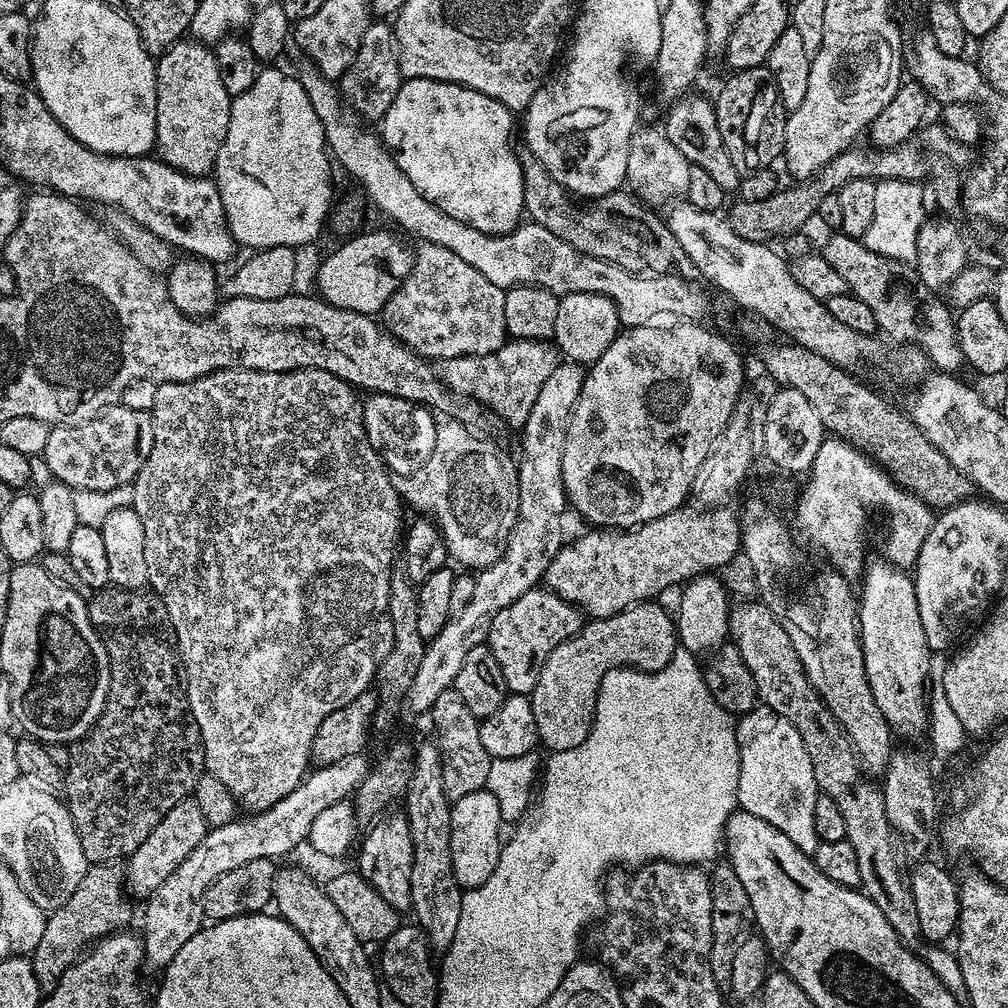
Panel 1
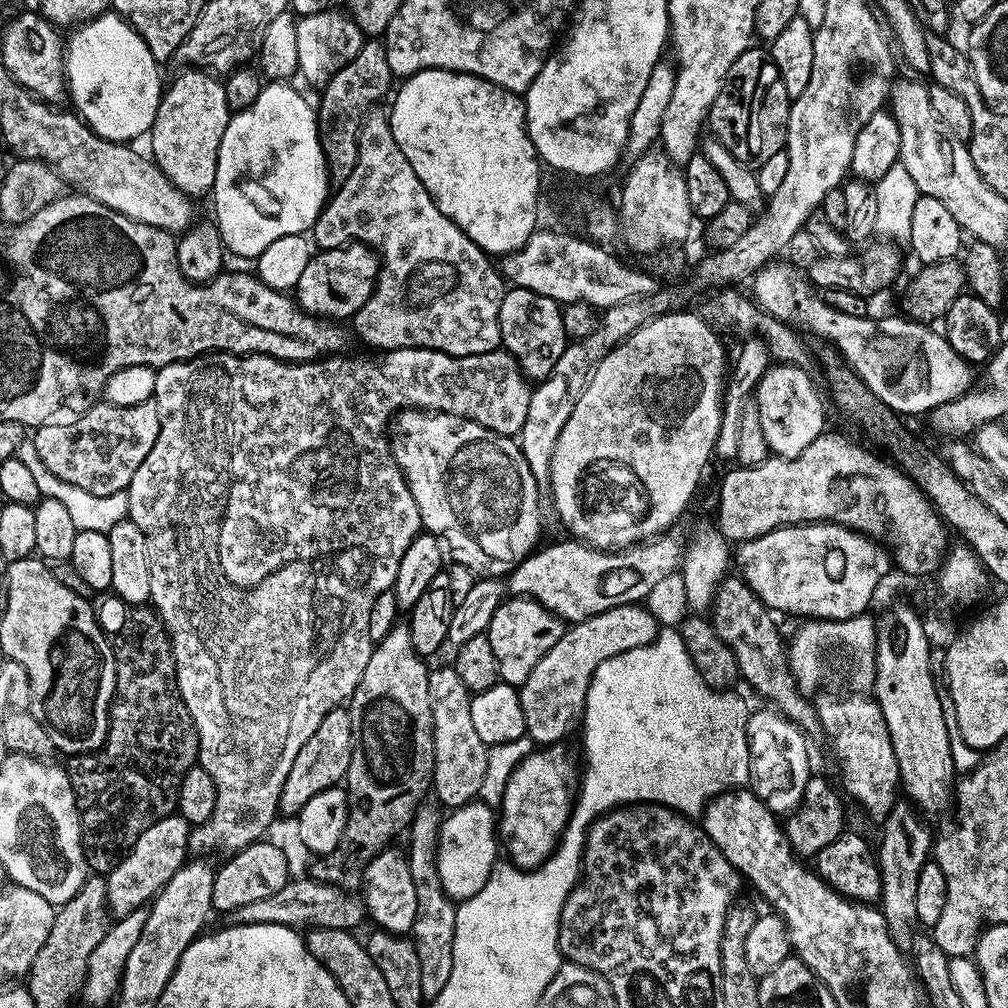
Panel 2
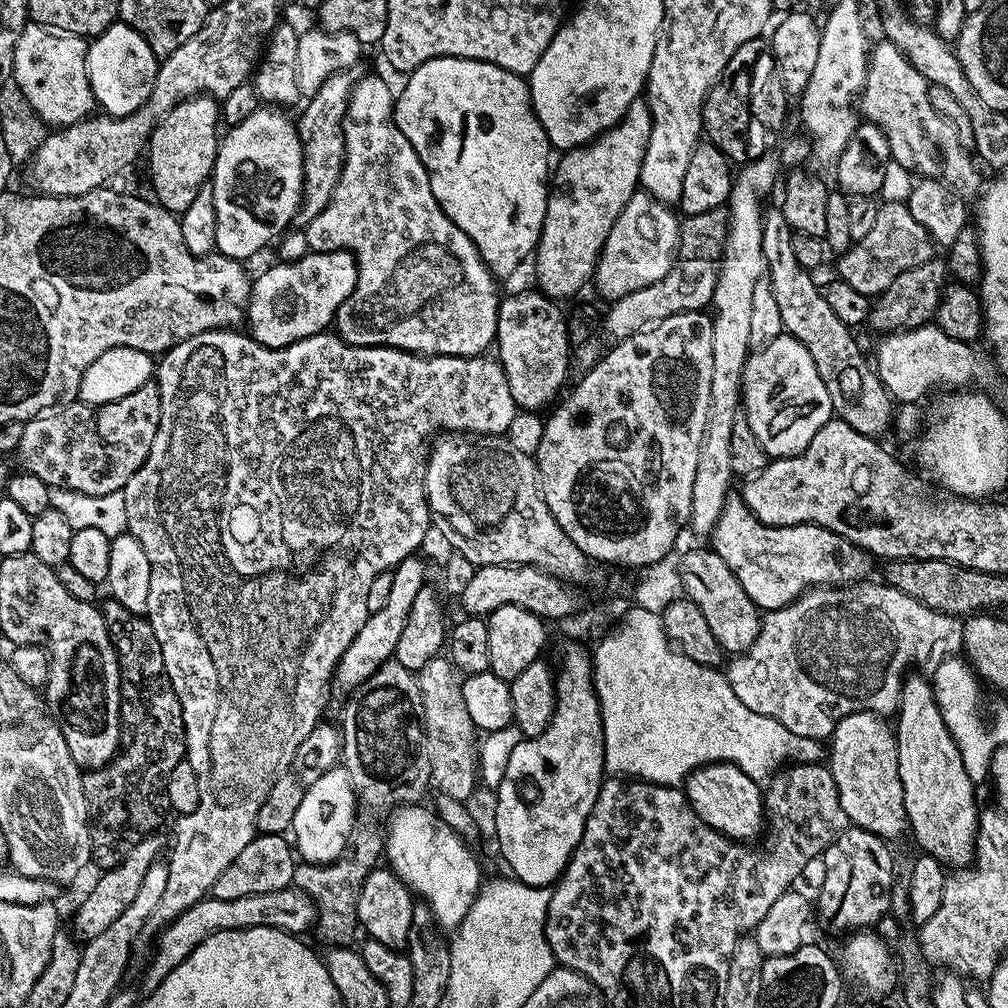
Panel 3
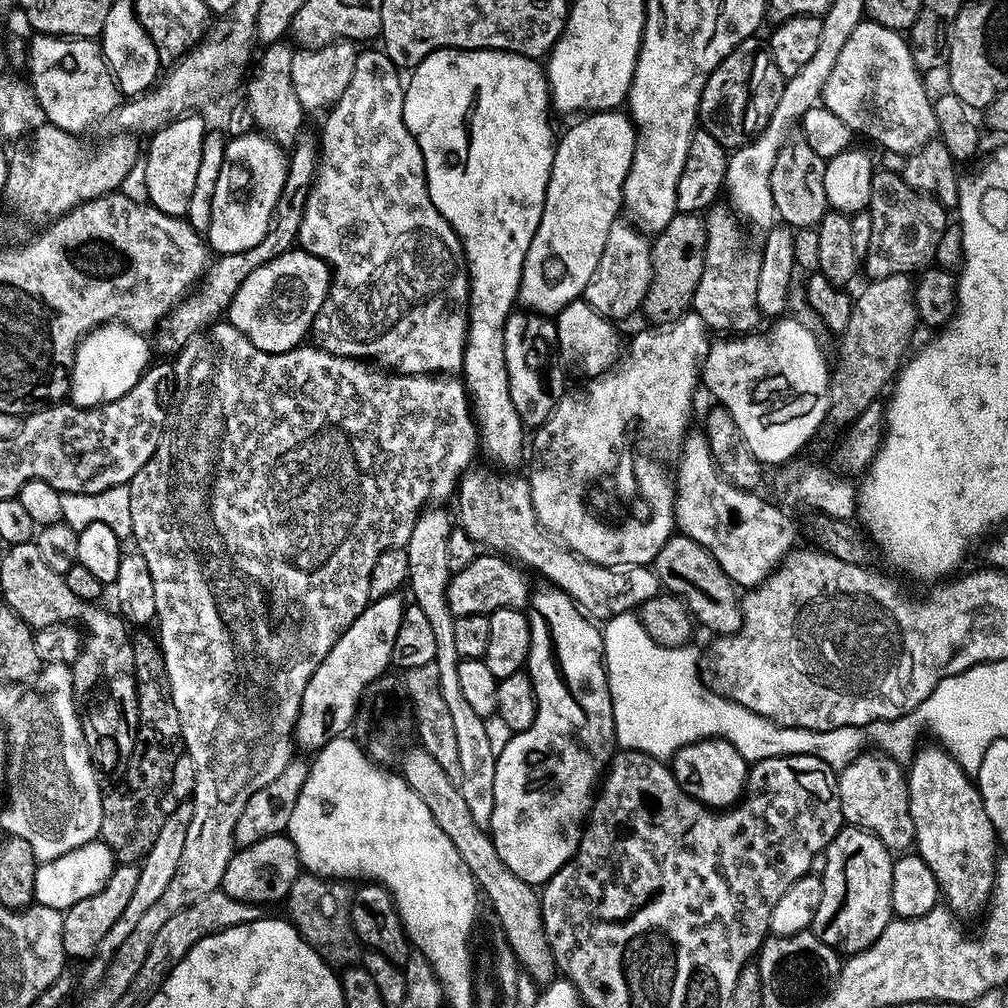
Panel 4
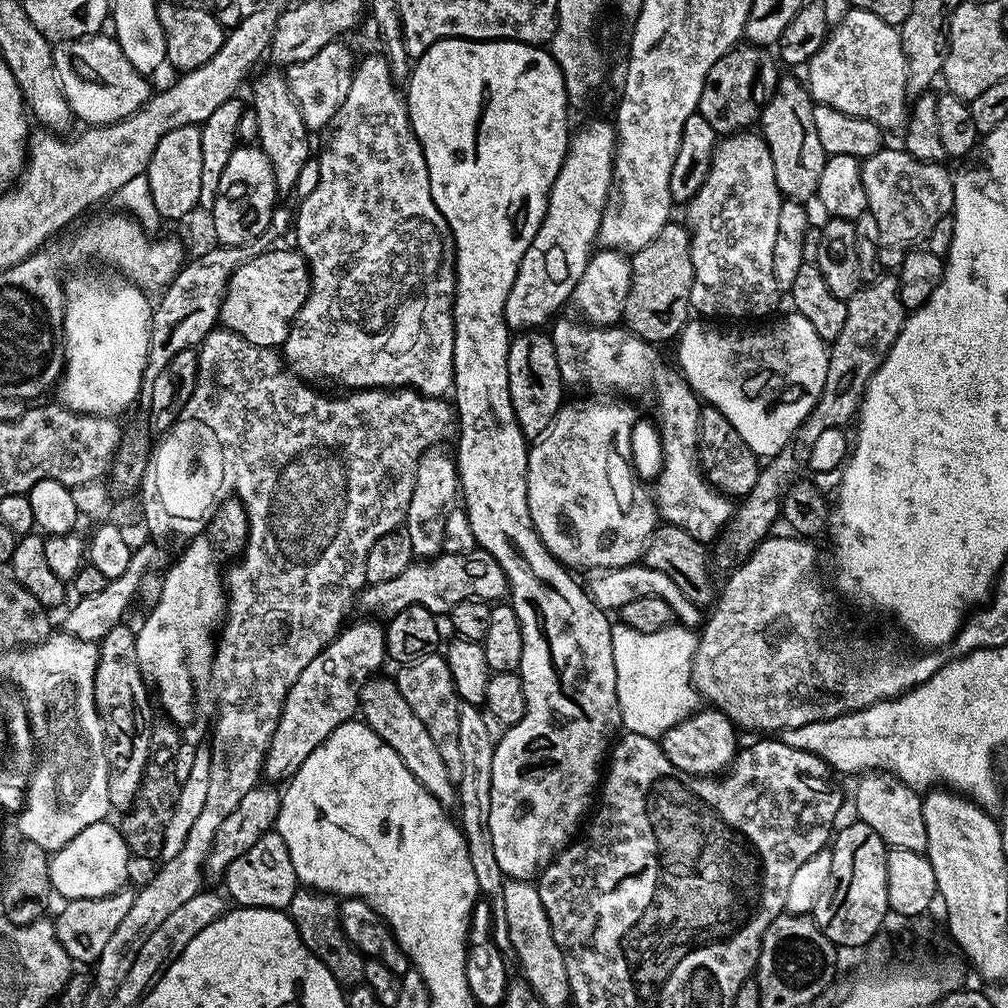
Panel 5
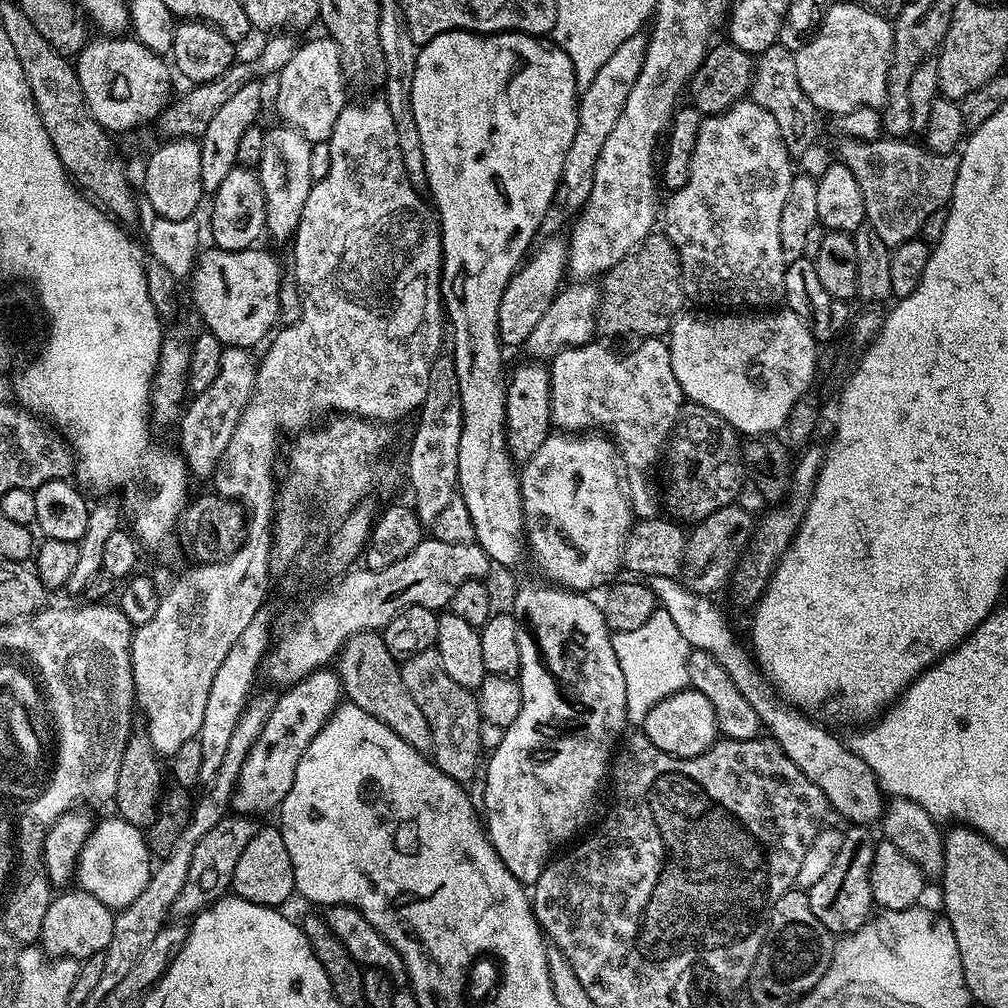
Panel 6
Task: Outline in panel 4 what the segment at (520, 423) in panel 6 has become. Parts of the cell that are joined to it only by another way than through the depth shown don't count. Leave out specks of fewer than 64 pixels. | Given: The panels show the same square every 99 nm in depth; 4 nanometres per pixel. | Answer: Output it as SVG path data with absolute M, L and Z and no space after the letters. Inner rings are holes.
M516 310L504 322L504 371L510 382L510 402L512 408L518 410L521 425L528 427L529 424L532 430L548 421L566 391L566 368L555 344L555 319L538 312Z

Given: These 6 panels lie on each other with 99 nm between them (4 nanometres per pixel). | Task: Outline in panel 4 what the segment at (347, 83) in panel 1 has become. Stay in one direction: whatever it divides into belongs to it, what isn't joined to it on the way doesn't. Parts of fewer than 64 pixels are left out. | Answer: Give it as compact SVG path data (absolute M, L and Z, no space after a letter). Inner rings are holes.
M302 134L291 145L288 156L288 173L286 182L282 186L282 194L278 198L276 214L272 217L272 225L268 228L266 238L258 242L258 246L250 246L239 250L228 250L211 261L207 272L197 283L196 287L165 316L159 328L154 333L154 348L160 352L179 353L180 349L200 335L205 328L217 323L227 313L234 294L238 294L238 286L246 282L246 278L253 270L258 270L266 262L278 258L278 254L291 252L300 238L302 216L306 214L306 204L312 193L316 181L316 169L320 163L318 140L315 135Z

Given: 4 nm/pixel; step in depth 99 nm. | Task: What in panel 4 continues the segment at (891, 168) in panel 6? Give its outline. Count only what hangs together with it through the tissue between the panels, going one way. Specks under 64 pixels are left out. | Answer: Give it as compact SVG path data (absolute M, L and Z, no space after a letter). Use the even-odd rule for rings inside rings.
M887 170L873 175L872 197L866 211L872 216L870 246L862 258L862 272L868 280L890 278L890 274L912 274L923 269L935 257L938 242L950 223L949 213L935 196L915 192L900 172Z

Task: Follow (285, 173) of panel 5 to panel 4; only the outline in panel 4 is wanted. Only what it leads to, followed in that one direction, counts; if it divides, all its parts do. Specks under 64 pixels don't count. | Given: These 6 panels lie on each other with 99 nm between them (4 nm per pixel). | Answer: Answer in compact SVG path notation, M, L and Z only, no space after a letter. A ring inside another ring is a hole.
M281 42L267 45L261 56L259 53L246 80L246 88L248 84L246 103L250 106L250 114L254 114L256 128L263 135L272 137L281 146L291 146L296 143L296 139L302 135L303 128L300 127L306 119L302 102L298 102L298 94L294 94L294 82L290 82L290 64L294 48L291 43L289 44Z

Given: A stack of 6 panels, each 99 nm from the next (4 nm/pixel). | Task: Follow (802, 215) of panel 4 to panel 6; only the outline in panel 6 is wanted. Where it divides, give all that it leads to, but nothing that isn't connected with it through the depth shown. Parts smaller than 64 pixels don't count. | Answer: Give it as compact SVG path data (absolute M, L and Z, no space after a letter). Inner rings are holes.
M777 42L757 55L754 60L750 96L758 106L762 106L762 110L770 110L770 114L774 114L774 122L778 122L778 130L782 130L782 138L786 142L788 153L794 158L800 158L800 155L816 140L818 113L814 102L806 98L802 82L798 82L798 62L795 52Z

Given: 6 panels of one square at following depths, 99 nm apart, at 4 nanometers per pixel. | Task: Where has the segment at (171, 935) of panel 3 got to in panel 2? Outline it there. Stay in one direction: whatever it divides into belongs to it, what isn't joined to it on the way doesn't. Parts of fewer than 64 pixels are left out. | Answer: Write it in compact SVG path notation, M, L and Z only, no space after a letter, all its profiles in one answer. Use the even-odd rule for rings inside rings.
M305 878L305 880L289 879L278 894L270 894L270 898L261 898L258 902L249 902L234 913L235 923L238 924L281 924L287 928L303 929L303 924L308 924L309 929L314 928L342 928L356 930L360 923L365 923L366 913L363 899L356 894L345 894L334 884L324 884L321 880Z

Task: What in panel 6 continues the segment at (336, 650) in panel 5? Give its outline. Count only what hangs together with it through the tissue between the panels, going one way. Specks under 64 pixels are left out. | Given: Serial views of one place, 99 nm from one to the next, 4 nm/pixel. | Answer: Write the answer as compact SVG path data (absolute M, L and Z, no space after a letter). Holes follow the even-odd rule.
M332 670L311 672L305 680L298 681L291 688L283 689L279 695L280 697L275 697L270 714L262 726L262 734L254 742L250 754L246 754L246 760L242 762L242 770L236 779L236 789L232 791L231 807L237 813L257 814L256 812L268 812L271 808L272 811L279 809L286 794L290 794L290 786L294 786L294 774L298 770L298 762L302 754L306 754L306 746L314 742L318 730L332 717L332 713L342 703L340 677Z

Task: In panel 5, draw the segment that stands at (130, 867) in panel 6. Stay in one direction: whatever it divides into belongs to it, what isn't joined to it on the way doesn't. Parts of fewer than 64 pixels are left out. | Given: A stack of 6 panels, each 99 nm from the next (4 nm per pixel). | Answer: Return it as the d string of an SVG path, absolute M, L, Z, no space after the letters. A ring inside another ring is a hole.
M103 819L94 822L94 826L86 826L86 830L82 830L82 834L78 834L57 852L51 853L48 862L50 882L52 891L57 897L64 896L65 901L102 898L129 883L128 843L125 842L119 827L115 823L108 823L107 819Z

